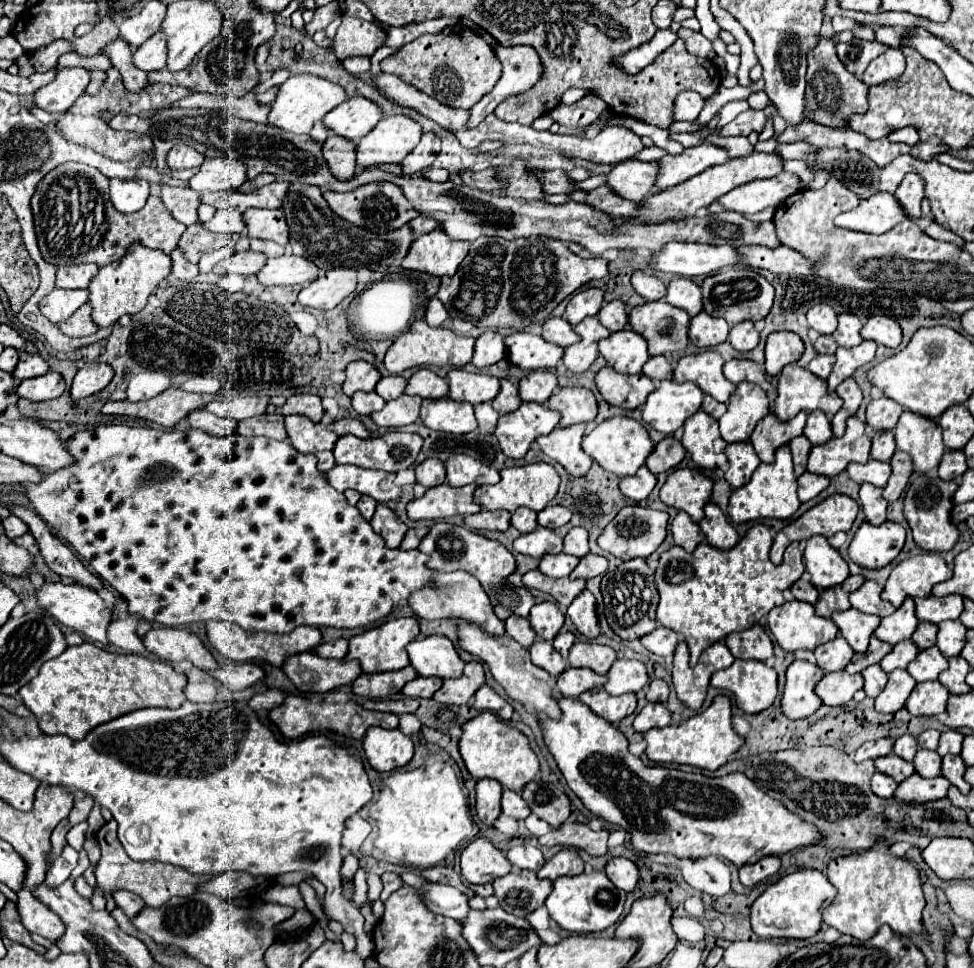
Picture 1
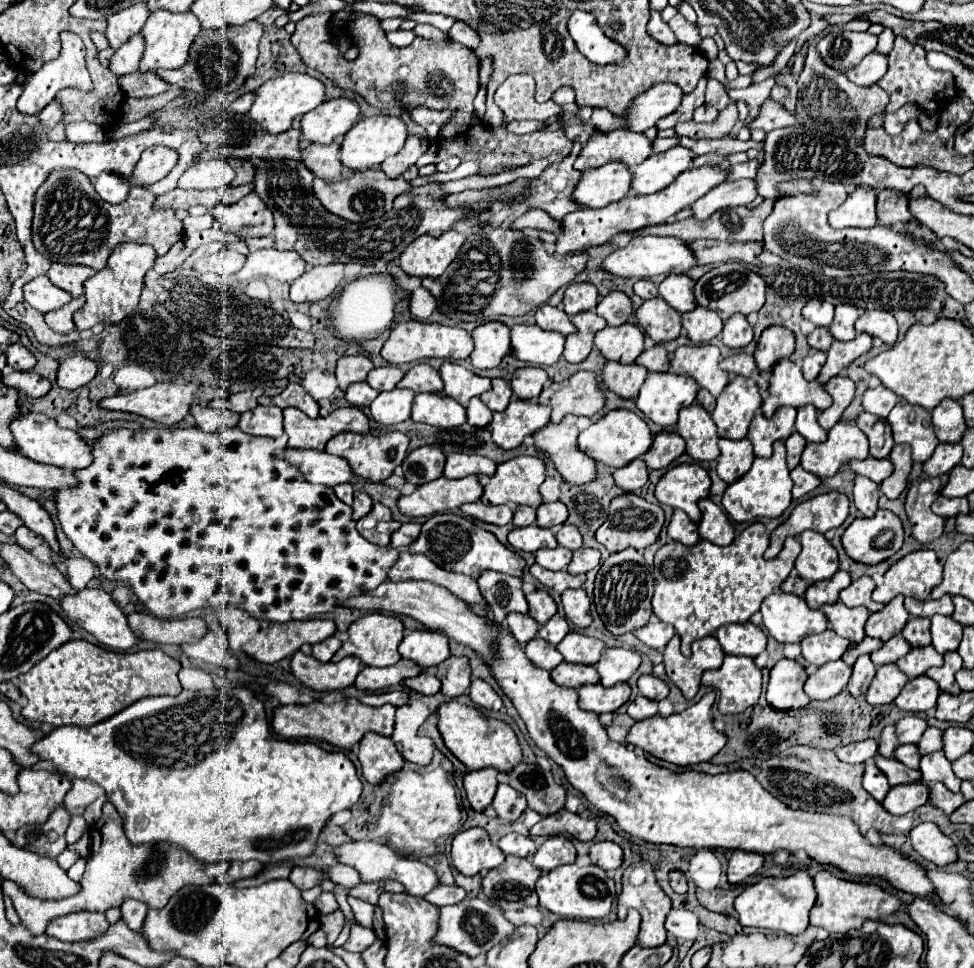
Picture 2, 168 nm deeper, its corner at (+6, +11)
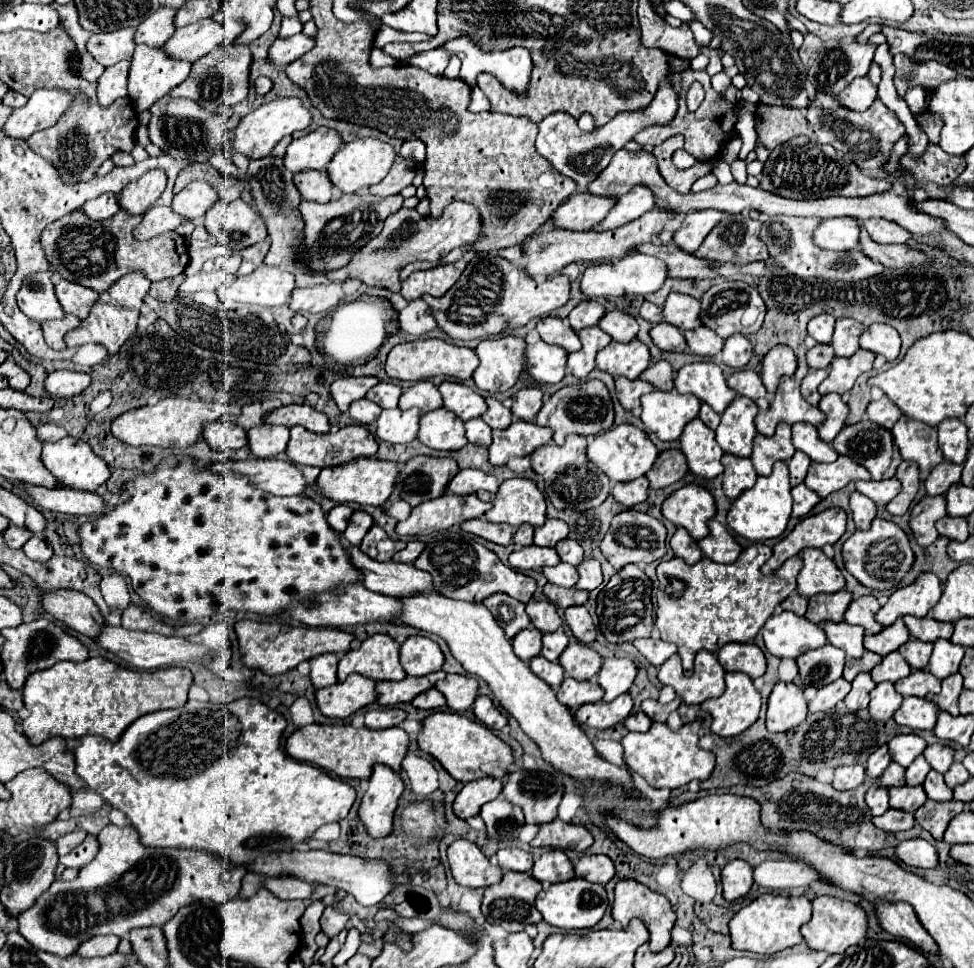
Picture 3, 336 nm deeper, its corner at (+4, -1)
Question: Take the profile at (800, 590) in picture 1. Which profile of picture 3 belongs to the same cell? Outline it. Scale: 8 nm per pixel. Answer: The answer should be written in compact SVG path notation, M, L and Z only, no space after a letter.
M791 594L791 596L787 596L787 600L781 602L781 608L783 610L791 610L791 612L803 616L807 612L807 598L803 598L799 594Z

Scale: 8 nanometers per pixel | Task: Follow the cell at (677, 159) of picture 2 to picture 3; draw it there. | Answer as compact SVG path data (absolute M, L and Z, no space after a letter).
M635 186L631 188L631 192L619 196L615 200L615 206L609 210L609 214L593 226L595 232L603 232L603 230L613 230L619 228L635 218L641 218L645 212L649 212L655 204L655 198L651 194L649 188L643 186Z

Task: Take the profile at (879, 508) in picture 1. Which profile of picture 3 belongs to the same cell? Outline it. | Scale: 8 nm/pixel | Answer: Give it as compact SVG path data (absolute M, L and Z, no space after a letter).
M853 492L853 494L851 494L849 506L851 506L851 512L853 512L853 522L855 522L855 526L861 528L861 530L869 528L869 524L871 524L873 518L875 518L877 506L871 504L871 500L869 500L867 496L861 496L859 492Z

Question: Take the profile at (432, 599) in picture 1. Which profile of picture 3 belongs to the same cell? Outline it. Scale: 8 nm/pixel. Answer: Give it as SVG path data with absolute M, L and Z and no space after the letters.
M345 542L349 562L361 572L361 584L367 590L385 594L385 596L411 596L417 592L433 590L431 576L411 564L397 562L377 562L365 556L357 546Z

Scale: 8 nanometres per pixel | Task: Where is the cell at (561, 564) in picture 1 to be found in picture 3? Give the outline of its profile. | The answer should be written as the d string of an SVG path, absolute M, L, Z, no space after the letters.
M561 562L555 568L543 568L543 576L551 584L557 584L557 586L563 586L563 588L571 588L577 582L577 568L571 566L571 564Z

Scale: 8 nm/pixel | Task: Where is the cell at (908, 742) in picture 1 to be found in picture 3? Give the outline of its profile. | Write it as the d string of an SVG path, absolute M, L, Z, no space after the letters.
M881 746L877 752L873 752L867 760L867 766L865 766L865 772L867 772L867 778L879 778L883 774L883 770L889 766L891 762L891 756L887 752L887 746Z

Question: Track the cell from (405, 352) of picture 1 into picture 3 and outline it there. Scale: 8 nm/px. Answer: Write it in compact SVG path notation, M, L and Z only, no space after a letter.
M427 338L427 340L405 342L405 344L395 346L387 356L385 372L387 372L389 378L409 380L409 382L427 380L427 378L433 378L433 376L451 376L451 378L457 378L457 380L469 380L477 366L479 366L479 358L473 350L447 344L445 340Z

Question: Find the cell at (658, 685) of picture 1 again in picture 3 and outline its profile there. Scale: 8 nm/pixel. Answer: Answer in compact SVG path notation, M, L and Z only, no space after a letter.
M675 698L671 704L659 704L657 700L645 700L645 702L641 704L641 710L643 710L653 722L665 722L667 716L669 716L673 710L679 708L679 704L681 704L679 698Z

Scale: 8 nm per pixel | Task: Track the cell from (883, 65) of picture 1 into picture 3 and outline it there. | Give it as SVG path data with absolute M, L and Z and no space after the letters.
M859 78L853 80L843 92L837 94L837 100L843 108L847 110L855 110L855 112L863 112L867 110L873 100L877 98L877 88L871 86L871 82L867 82L867 78Z

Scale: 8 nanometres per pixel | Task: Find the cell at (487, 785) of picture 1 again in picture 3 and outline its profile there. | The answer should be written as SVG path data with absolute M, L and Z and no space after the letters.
M479 778L479 780L471 780L467 782L461 792L457 794L457 798L453 800L453 812L459 818L469 818L479 814L479 808L491 800L495 800L501 794L501 780L497 778Z

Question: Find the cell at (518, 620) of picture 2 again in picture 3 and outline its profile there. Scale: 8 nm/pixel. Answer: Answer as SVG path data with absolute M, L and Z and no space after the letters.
M533 626L521 630L521 632L513 638L515 654L517 654L521 660L525 660L525 662L529 662L531 658L539 656L539 654L541 654L541 636L543 636L543 634L541 634L537 628L533 628Z

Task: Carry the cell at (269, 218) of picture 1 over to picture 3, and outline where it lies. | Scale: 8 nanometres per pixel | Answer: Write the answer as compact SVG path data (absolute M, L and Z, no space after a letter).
M217 200L203 216L203 226L219 244L231 250L253 246L267 238L263 218L243 200Z

